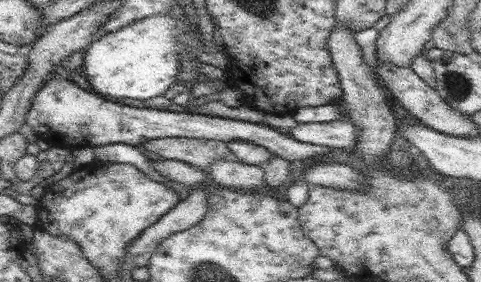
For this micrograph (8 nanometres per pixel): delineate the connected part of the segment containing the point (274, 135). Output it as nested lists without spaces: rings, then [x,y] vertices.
[[[53,71],[53,76],[45,80],[45,86],[39,88],[31,108],[26,116],[26,123],[33,127],[40,139],[49,146],[64,146],[70,149],[87,146],[126,143],[139,145],[149,139],[187,137],[197,139],[215,139],[229,143],[233,139],[243,139],[257,143],[273,155],[281,155],[287,161],[307,159],[323,155],[331,147],[314,143],[303,143],[280,129],[262,123],[253,123],[231,118],[219,118],[195,113],[174,113],[173,111],[130,107],[99,96],[94,92],[79,87],[73,80],[63,78]]]

